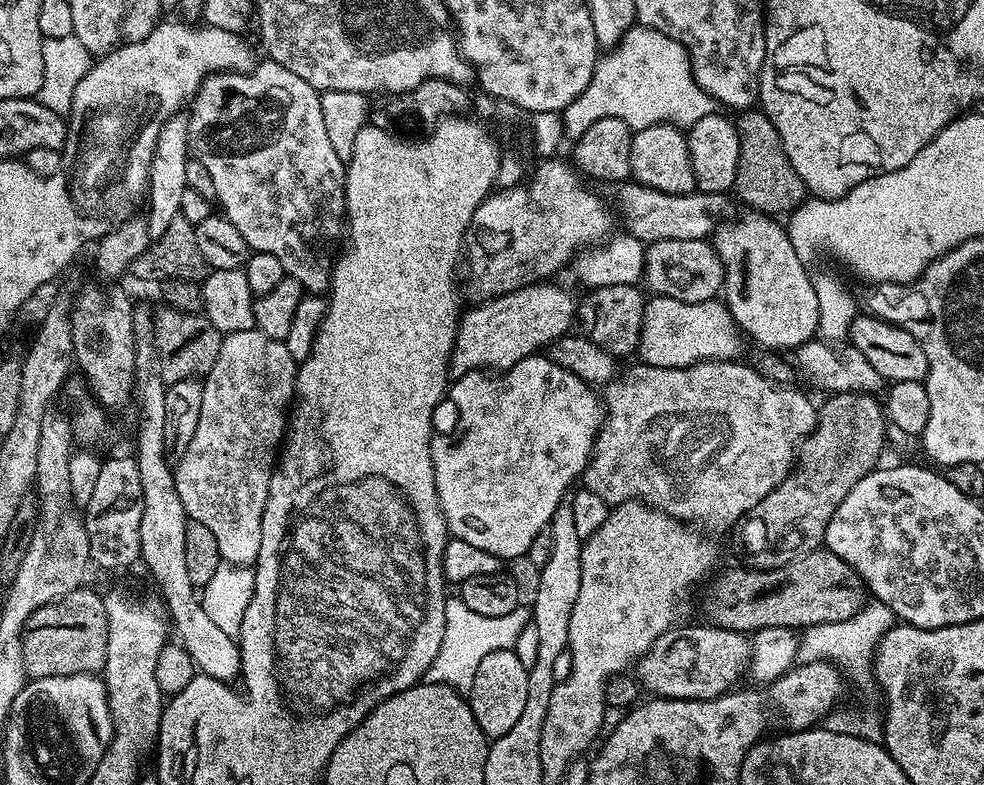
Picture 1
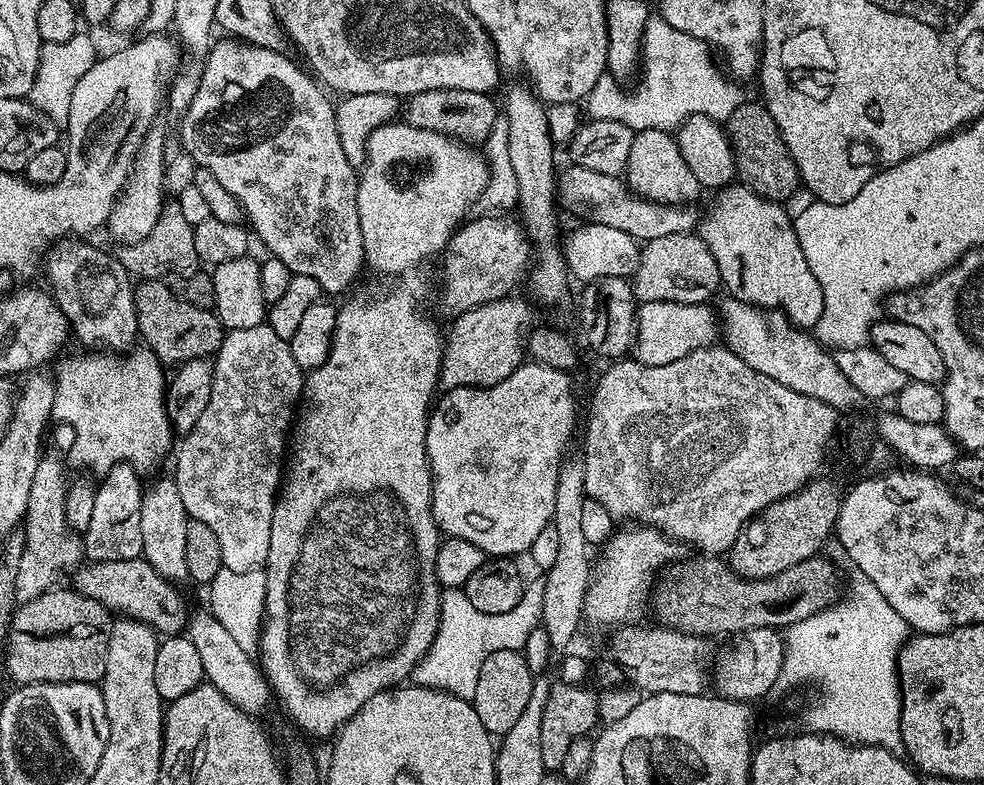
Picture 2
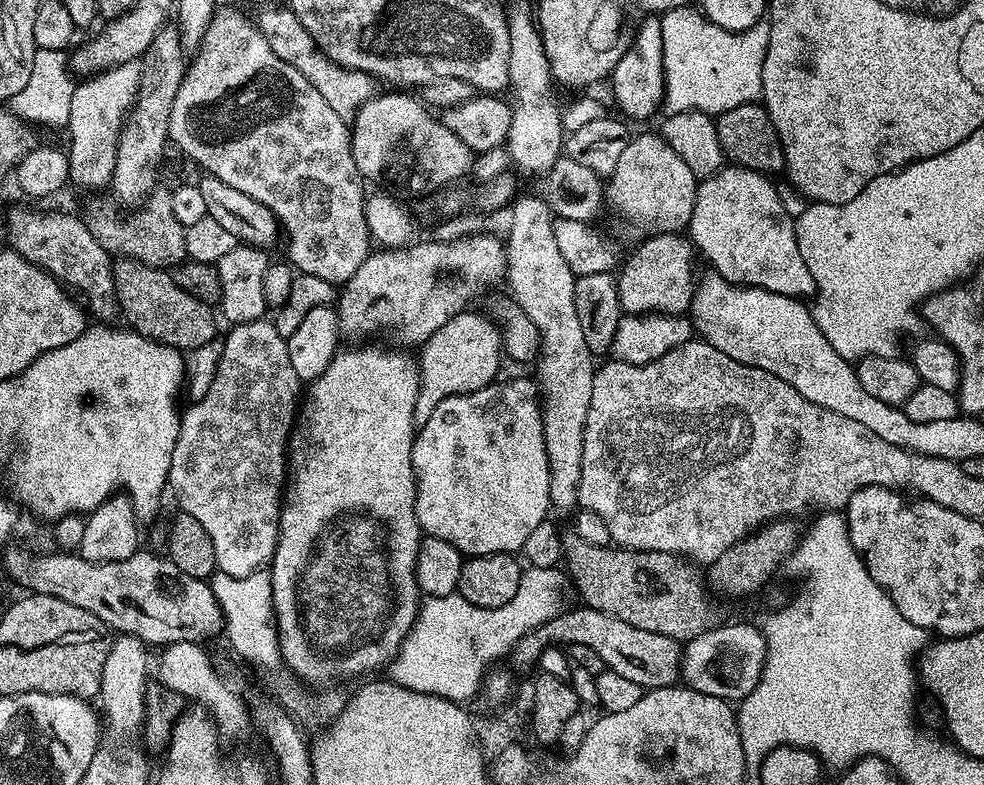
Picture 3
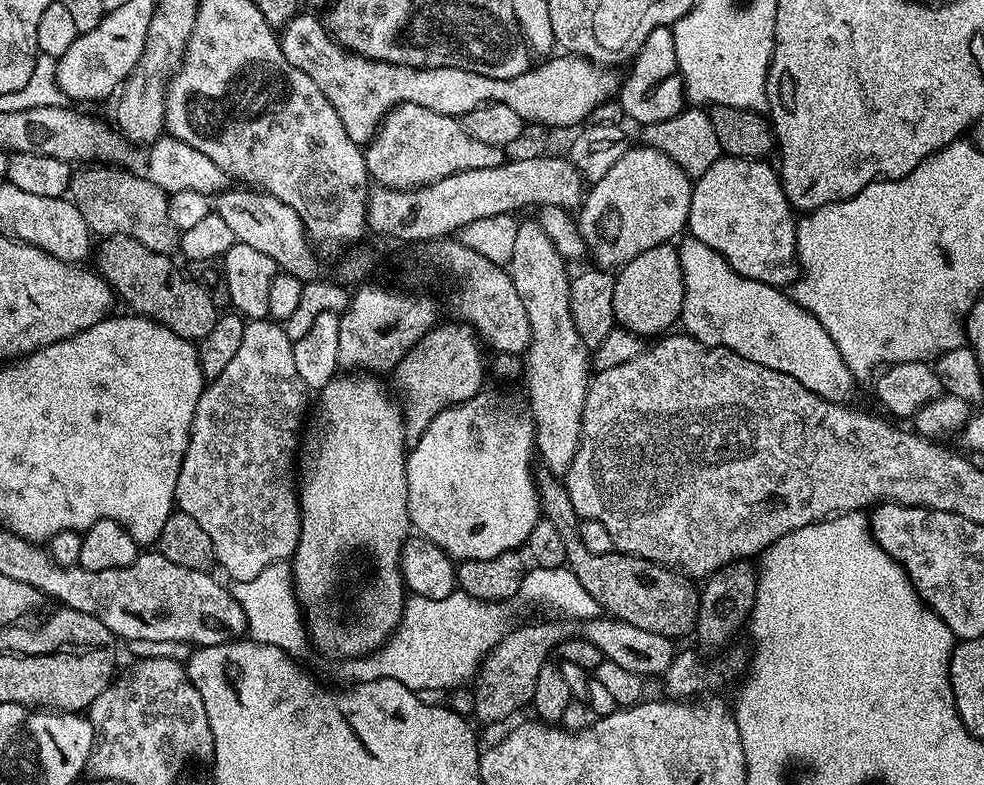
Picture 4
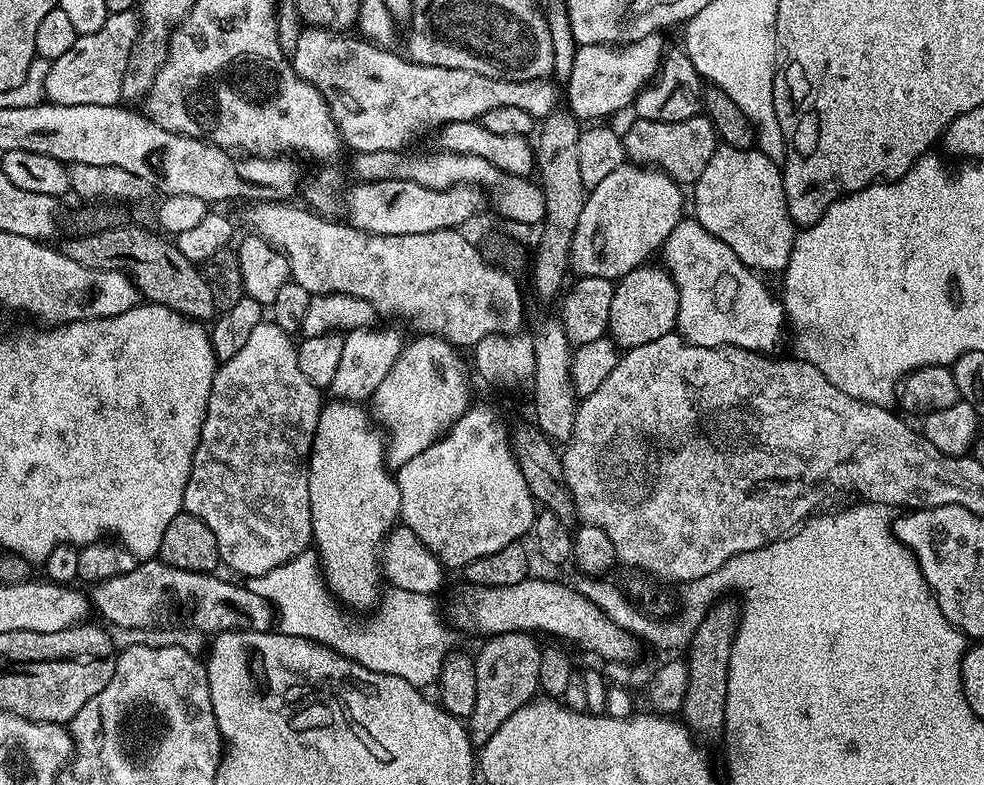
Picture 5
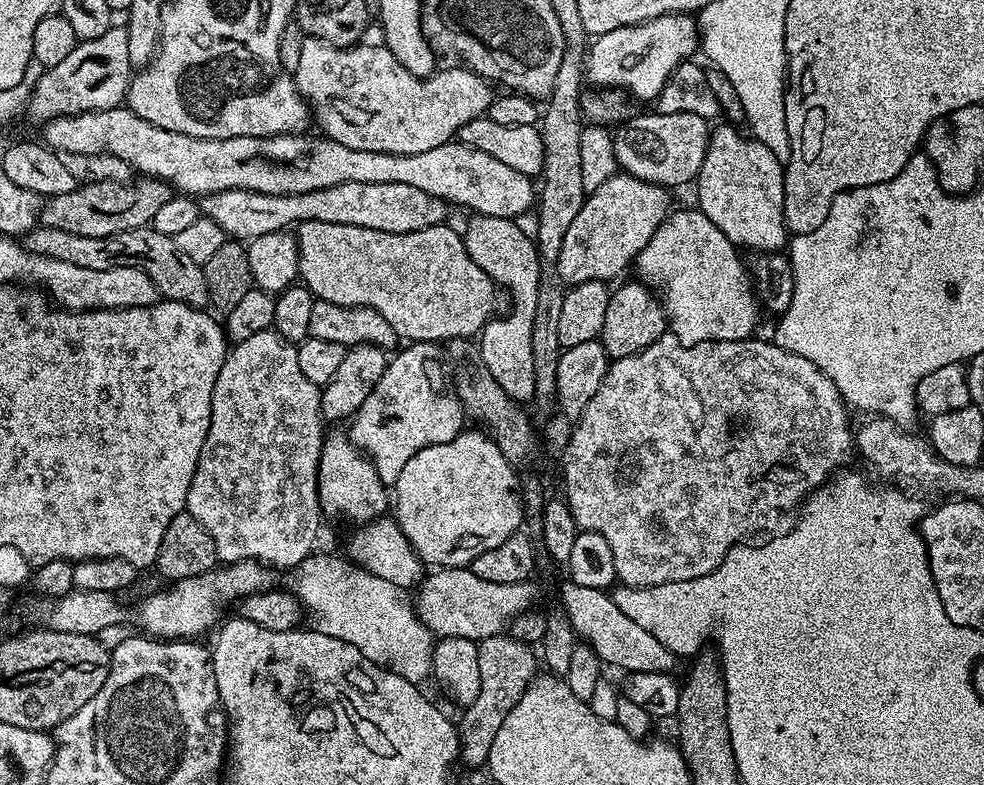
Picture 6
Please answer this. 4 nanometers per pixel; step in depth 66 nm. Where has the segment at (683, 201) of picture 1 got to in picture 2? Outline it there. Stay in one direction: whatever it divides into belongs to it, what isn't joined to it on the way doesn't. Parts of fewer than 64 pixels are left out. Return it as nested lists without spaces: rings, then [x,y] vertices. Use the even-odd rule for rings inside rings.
[[[572,164],[568,169],[561,171],[558,176],[558,198],[576,212],[589,212],[591,223],[605,224],[614,226],[614,230],[623,230],[624,233],[630,234],[638,242],[647,242],[654,238],[663,238],[665,234],[686,234],[687,232],[695,233],[698,228],[698,212],[696,216],[695,207],[687,203],[682,204],[663,204],[653,200],[645,200],[644,197],[633,192],[627,183],[619,176],[610,174],[598,174],[598,170],[586,170],[586,166]]]

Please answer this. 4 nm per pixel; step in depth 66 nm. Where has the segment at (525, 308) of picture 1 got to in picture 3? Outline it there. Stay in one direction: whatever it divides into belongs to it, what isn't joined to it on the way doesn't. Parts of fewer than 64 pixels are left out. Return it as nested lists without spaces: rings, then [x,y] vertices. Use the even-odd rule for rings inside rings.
[[[475,310],[450,318],[450,322],[432,335],[418,352],[420,389],[414,413],[417,425],[424,424],[426,418],[434,414],[434,406],[448,396],[470,394],[493,383],[501,375],[500,356],[502,360],[502,332],[495,319],[487,320]]]

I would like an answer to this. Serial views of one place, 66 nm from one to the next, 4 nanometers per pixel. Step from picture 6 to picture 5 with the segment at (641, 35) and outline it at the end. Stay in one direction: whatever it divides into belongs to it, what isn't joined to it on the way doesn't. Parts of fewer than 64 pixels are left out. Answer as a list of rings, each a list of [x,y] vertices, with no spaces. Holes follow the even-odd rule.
[[[647,36],[633,44],[582,44],[574,54],[574,66],[566,78],[567,111],[581,122],[600,122],[616,110],[635,105],[636,96],[660,70],[666,51],[665,37]],[[601,119],[601,120],[600,120]],[[588,120],[588,121],[587,121]]]

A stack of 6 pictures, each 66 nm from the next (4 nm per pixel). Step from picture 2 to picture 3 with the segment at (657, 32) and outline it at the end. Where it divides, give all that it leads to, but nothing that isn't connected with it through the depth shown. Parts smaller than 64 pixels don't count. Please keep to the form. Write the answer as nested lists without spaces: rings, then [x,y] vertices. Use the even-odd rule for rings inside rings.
[[[675,8],[663,13],[658,20],[664,63],[663,107],[668,107],[669,113],[693,111],[719,114],[726,110],[734,110],[734,106],[759,101],[764,91],[762,66],[768,49],[767,23],[761,22],[744,32],[727,32],[717,24],[705,20],[699,11],[691,12],[690,8]]]

